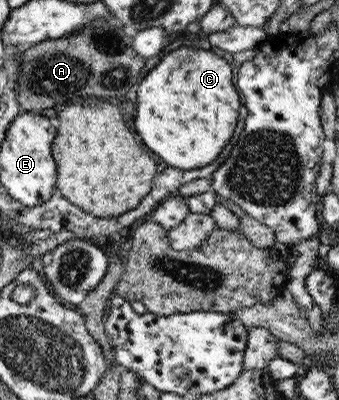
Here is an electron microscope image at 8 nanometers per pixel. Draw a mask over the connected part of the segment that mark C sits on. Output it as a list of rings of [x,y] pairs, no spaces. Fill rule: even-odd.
[[[181,47],[161,59],[145,76],[137,92],[135,127],[143,143],[161,157],[164,166],[183,171],[215,161],[235,133],[241,99],[229,63],[212,49]]]

